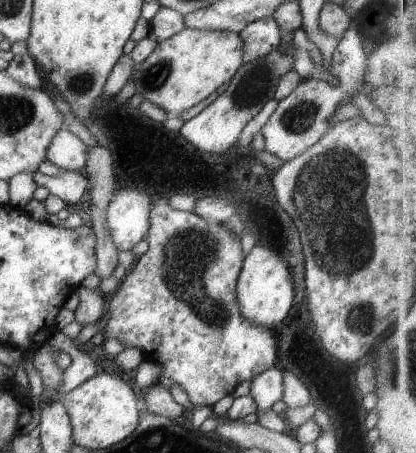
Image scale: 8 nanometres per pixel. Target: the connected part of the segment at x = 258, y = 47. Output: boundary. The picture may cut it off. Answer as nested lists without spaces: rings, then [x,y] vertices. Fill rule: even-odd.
[[[267,17],[247,24],[238,36],[242,43],[242,63],[253,62],[259,56],[265,56],[277,48],[280,30],[277,22],[273,18]]]

